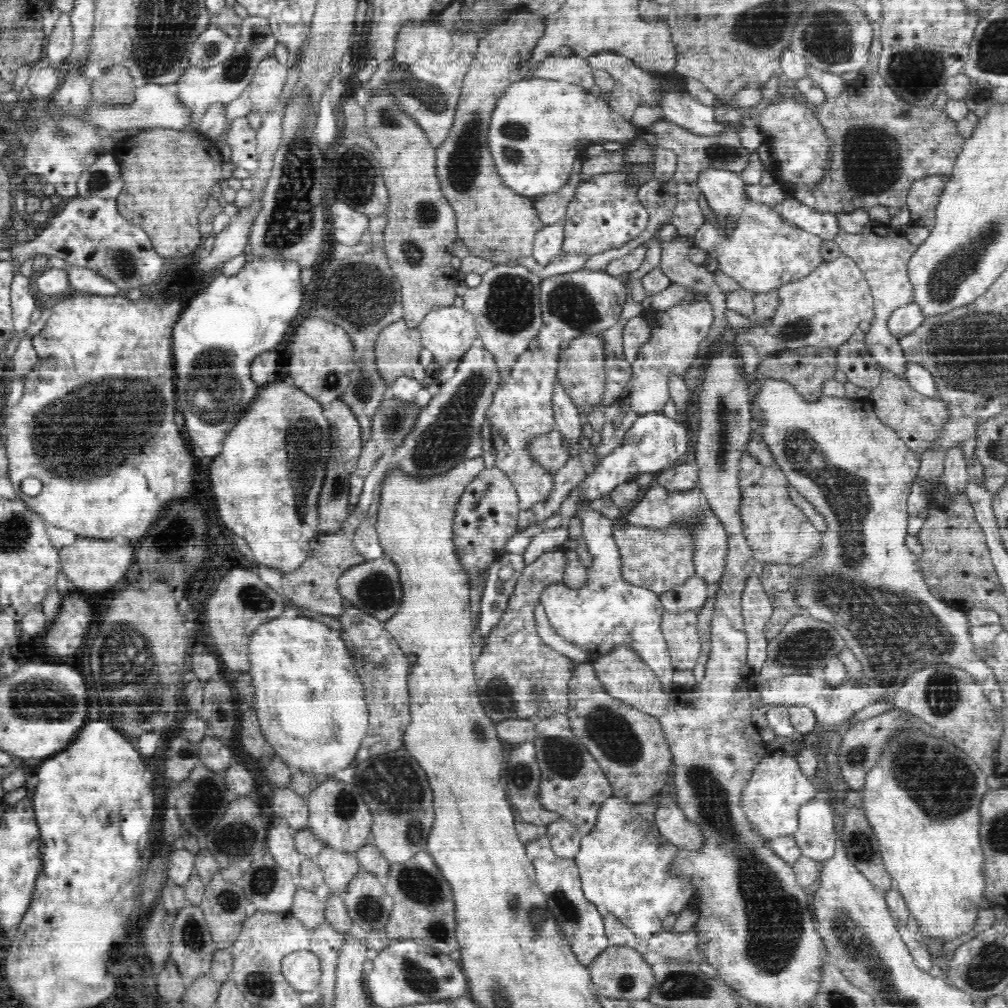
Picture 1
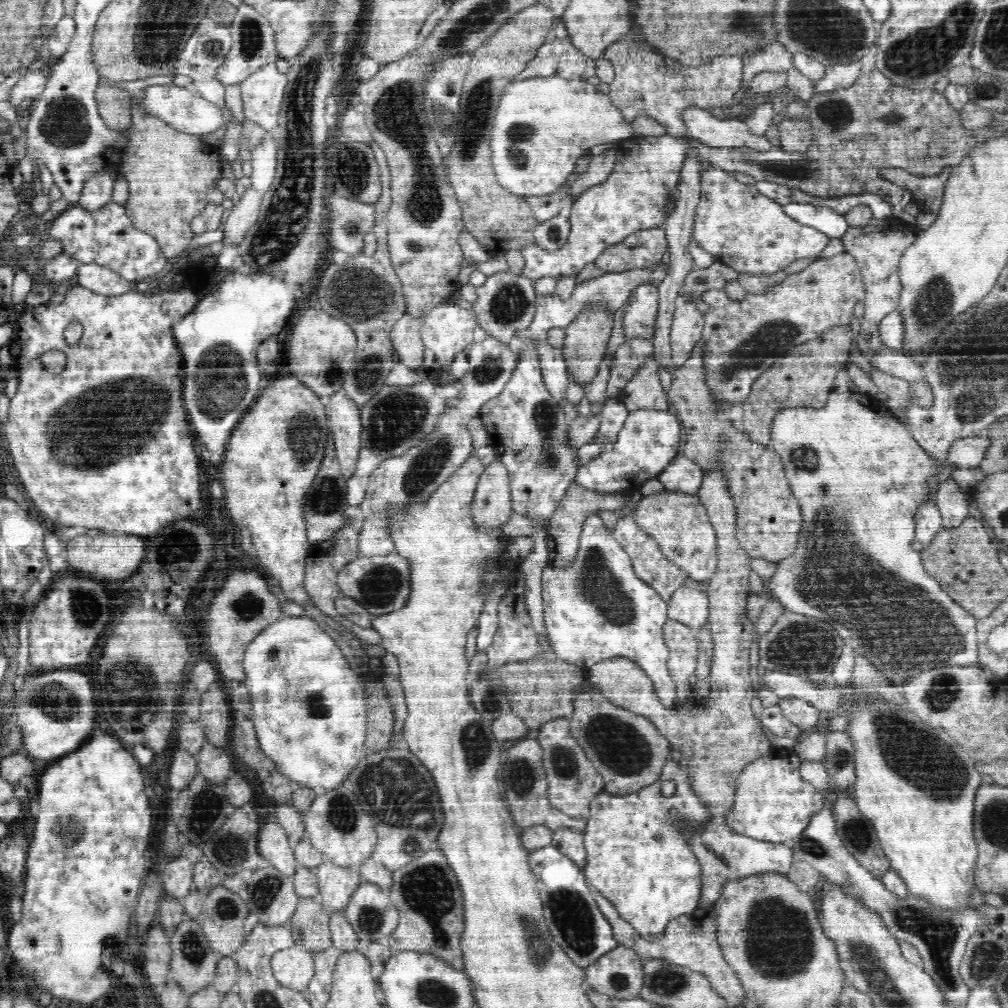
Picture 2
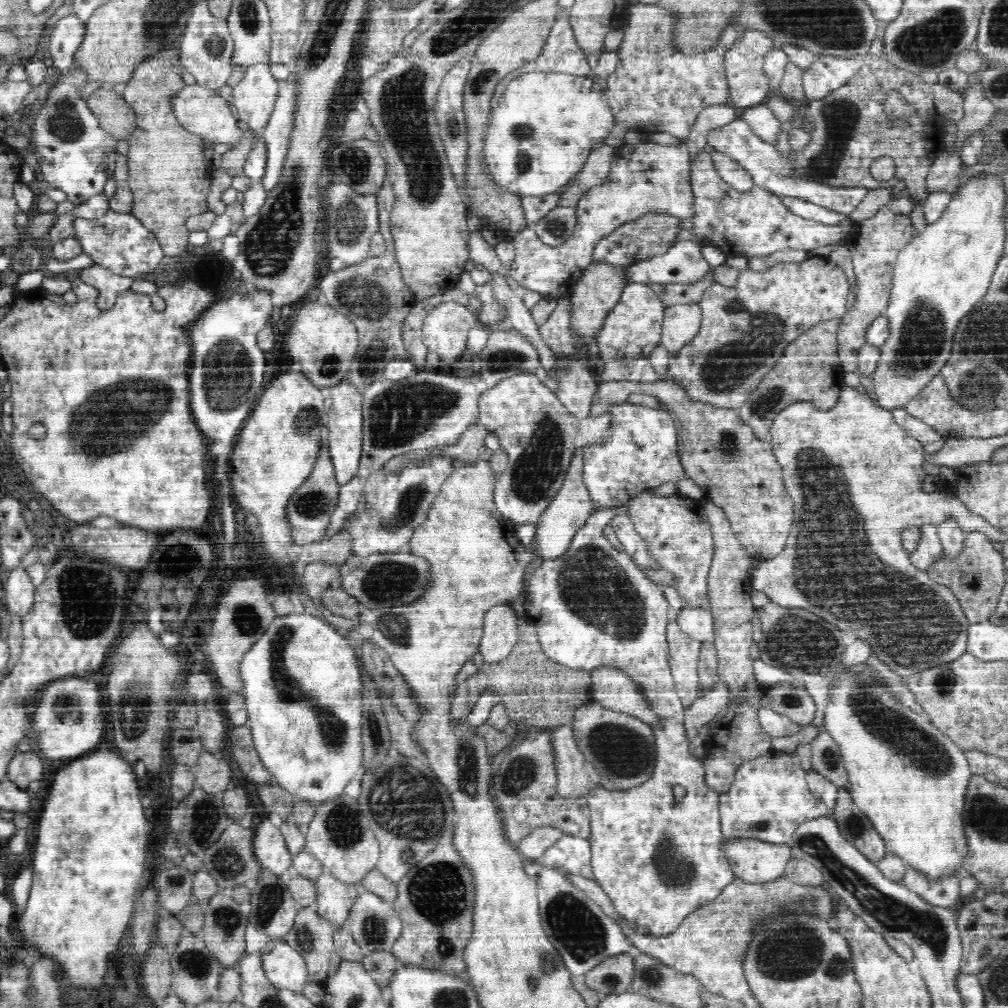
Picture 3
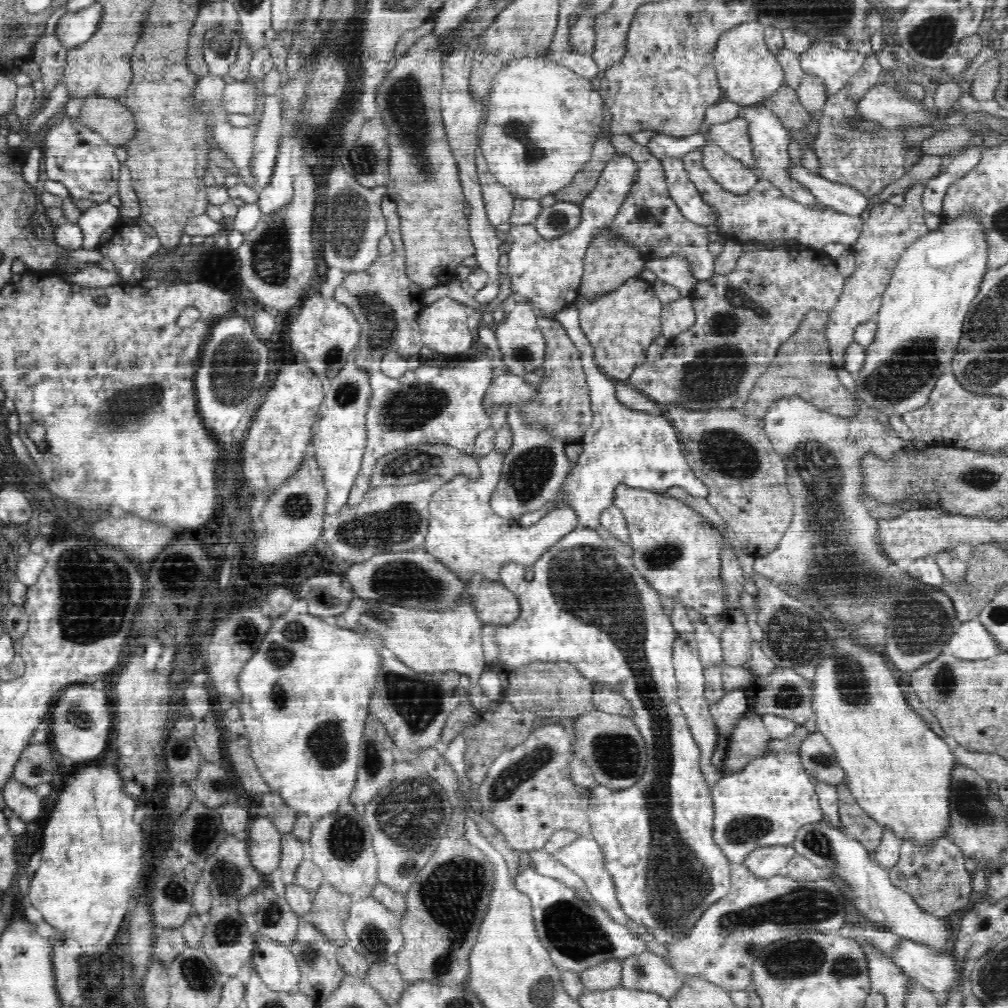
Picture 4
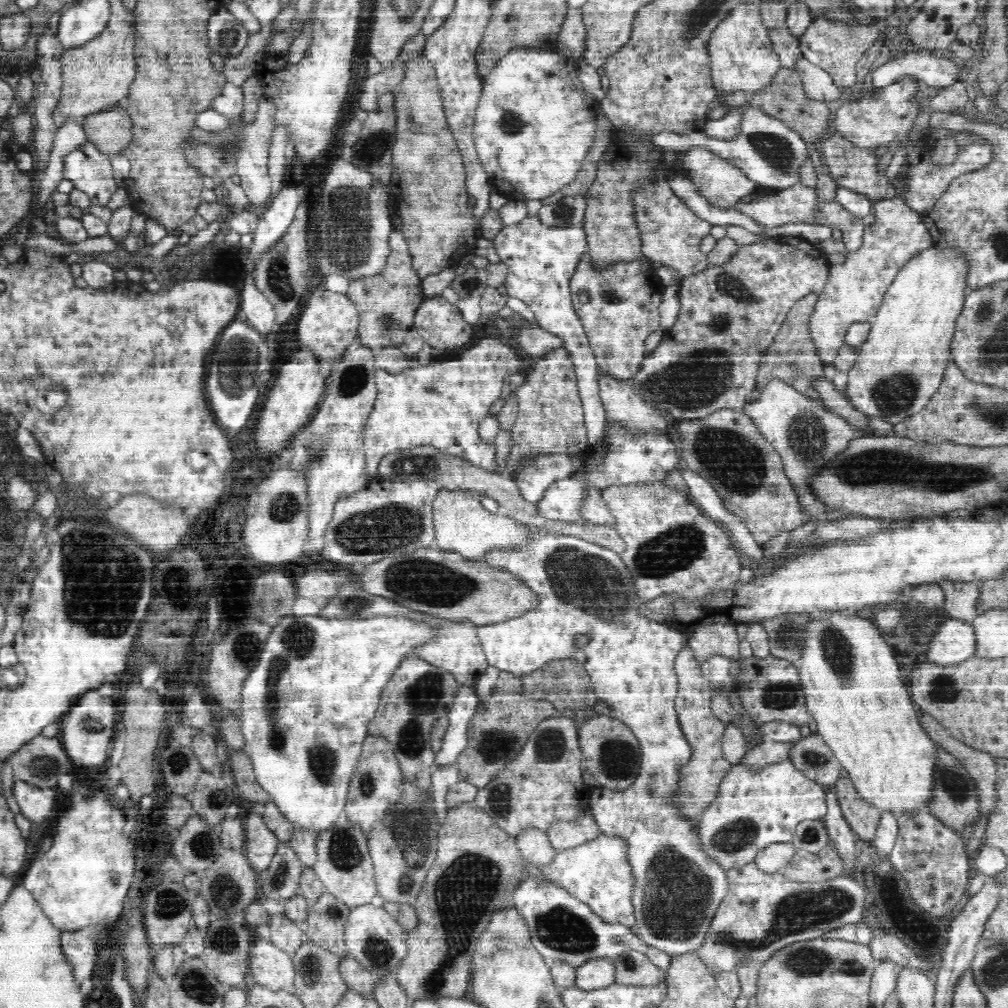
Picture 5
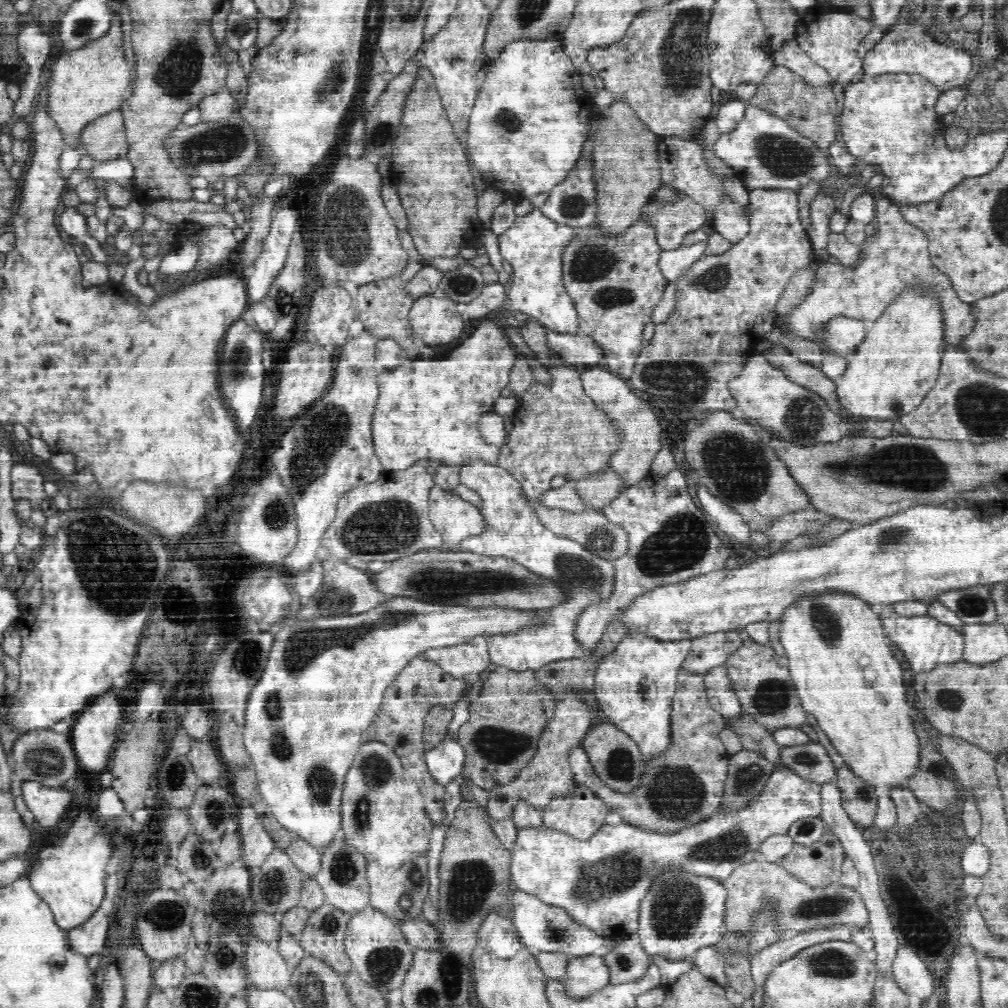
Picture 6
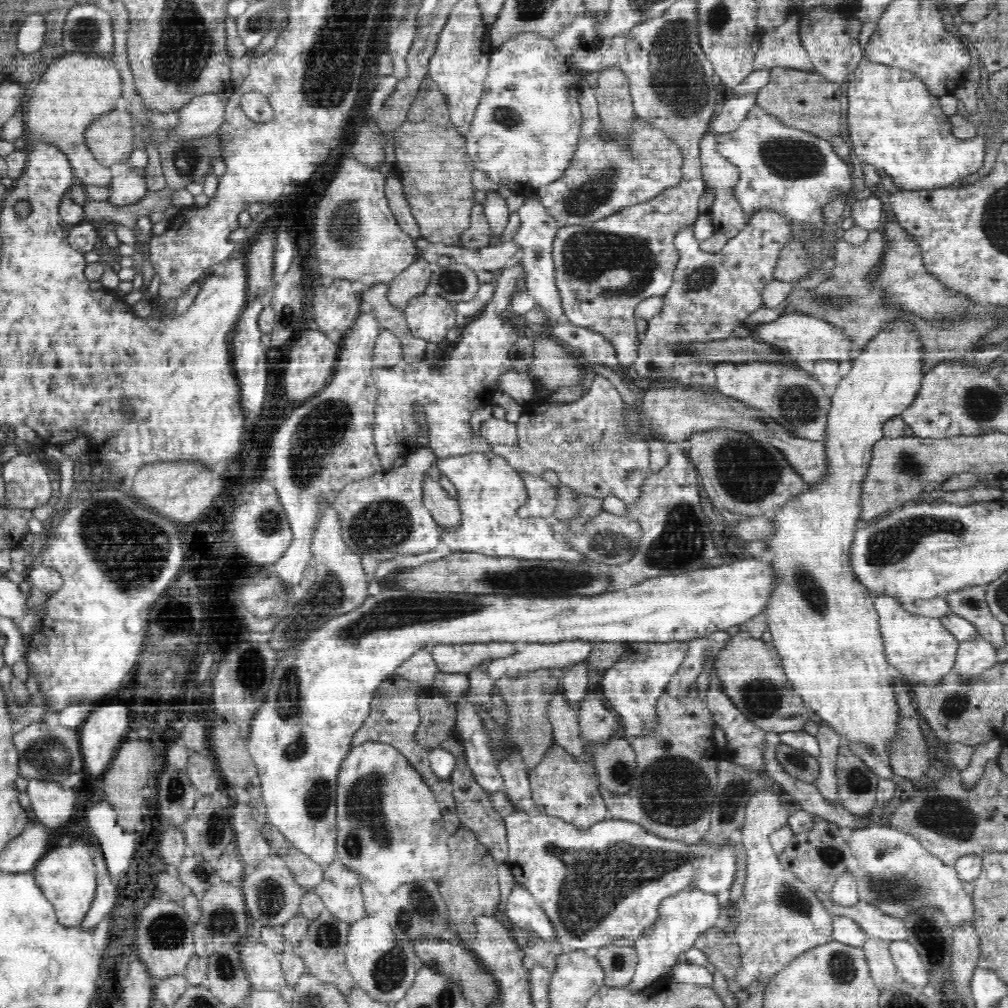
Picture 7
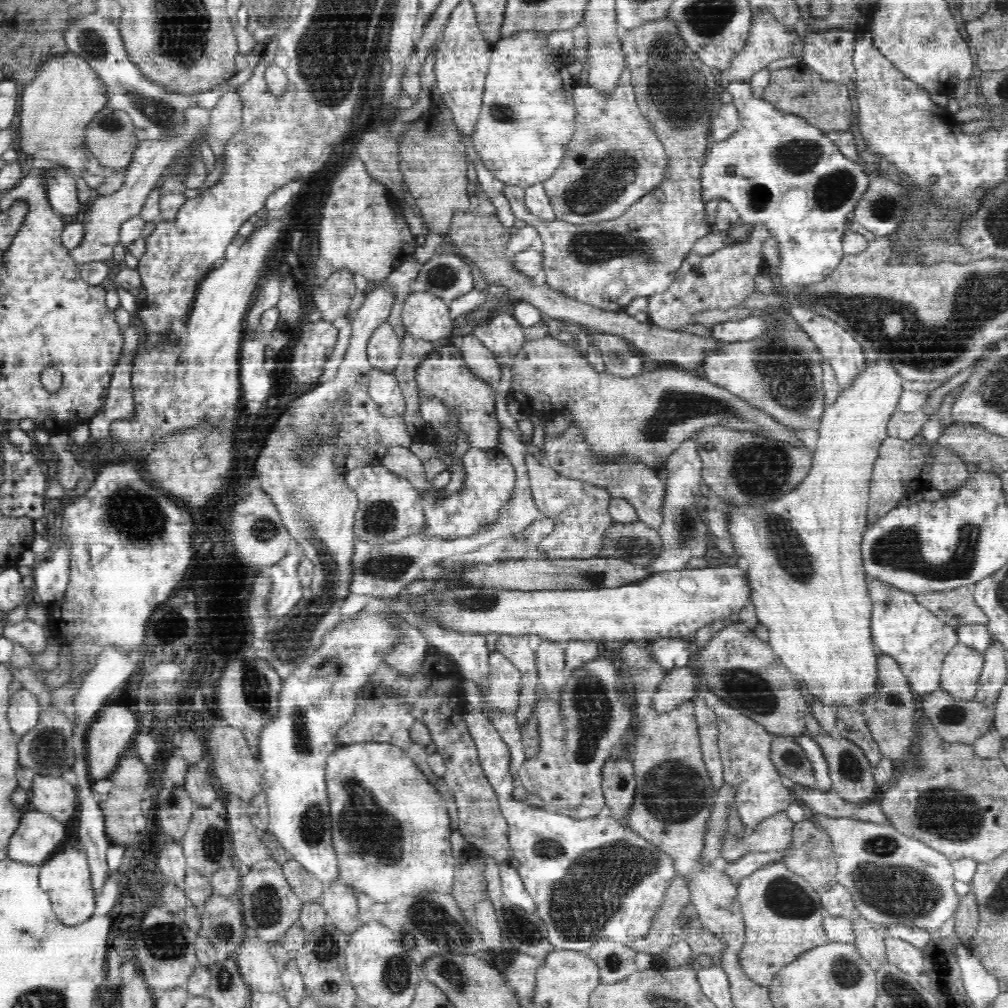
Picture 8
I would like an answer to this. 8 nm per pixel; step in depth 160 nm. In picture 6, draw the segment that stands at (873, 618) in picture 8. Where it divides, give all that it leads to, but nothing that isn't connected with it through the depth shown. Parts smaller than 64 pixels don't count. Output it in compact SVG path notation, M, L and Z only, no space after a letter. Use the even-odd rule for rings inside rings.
M893 604L882 606L880 614L883 632L888 643L896 646L906 662L910 664L910 670L914 674L934 671L940 665L950 665L962 661L964 638L956 630L952 630L948 625L938 622L934 617L926 614L924 616L900 616L896 614Z

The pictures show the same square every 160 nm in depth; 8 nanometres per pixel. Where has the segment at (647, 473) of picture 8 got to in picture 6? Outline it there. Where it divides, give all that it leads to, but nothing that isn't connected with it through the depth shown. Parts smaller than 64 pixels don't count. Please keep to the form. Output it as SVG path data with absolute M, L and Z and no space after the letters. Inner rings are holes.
M560 365L550 371L553 380L551 387L536 382L523 394L518 411L512 416L513 426L509 441L500 447L500 456L496 463L515 476L523 485L530 501L535 502L544 490L551 489L550 480L554 476L564 476L567 481L575 483L596 477L599 479L604 473L612 471L613 458L623 445L623 428L603 406L598 406L592 398L586 396L576 370L576 367Z

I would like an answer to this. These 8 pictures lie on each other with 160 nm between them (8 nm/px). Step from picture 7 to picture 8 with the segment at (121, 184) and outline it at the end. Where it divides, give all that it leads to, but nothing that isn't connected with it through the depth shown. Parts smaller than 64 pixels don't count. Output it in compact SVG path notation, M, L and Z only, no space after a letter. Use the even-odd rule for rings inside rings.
M194 107L187 110L188 122L185 131L181 137L167 142L155 142L149 140L139 140L137 148L133 153L133 160L125 171L125 183L120 190L113 192L111 195L99 195L92 202L90 210L84 214L82 220L83 236L80 243L74 248L68 249L68 257L77 265L86 264L86 262L96 260L108 260L112 258L114 246L121 241L121 226L130 218L139 216L142 206L148 198L152 189L156 189L158 183L167 172L172 161L179 154L185 153L193 146L195 141L200 138L198 132L200 128L206 129L208 126L208 114L206 109Z

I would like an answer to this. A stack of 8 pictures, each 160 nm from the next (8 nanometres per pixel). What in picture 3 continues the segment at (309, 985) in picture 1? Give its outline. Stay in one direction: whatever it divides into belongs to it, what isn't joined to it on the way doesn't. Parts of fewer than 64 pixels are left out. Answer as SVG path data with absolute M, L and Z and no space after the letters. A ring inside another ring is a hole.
M271 938L267 942L262 954L262 966L266 977L275 988L286 988L286 990L292 990L293 993L301 993L302 986L310 980L304 957L284 940Z

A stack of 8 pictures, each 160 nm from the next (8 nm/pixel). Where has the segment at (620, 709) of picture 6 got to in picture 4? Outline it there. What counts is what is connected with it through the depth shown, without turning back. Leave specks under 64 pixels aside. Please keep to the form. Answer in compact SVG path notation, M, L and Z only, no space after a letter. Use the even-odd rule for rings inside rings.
M577 527L570 534L566 534L556 545L550 546L548 552L542 554L532 567L522 567L519 563L506 563L504 567L501 567L500 577L502 584L519 599L520 616L512 624L496 625L494 640L497 643L497 650L501 651L498 666L518 669L524 665L531 664L532 661L566 661L575 666L587 679L594 681L595 684L608 685L608 688L616 690L616 693L620 693L620 696L626 698L630 706L632 706L632 721L640 729L640 733L642 733L642 737L646 741L647 766L640 782L630 788L612 791L607 786L599 784L591 789L588 809L589 825L591 826L590 834L603 850L605 867L612 877L617 901L620 903L622 910L633 920L635 925L642 924L649 928L653 932L656 942L664 945L671 944L671 941L676 941L680 937L686 936L695 922L702 916L702 913L711 904L724 898L730 892L732 864L726 859L722 849L714 841L712 788L708 787L708 783L701 773L700 749L692 736L679 703L679 692L677 691L677 680L673 665L673 644L678 634L671 623L671 618L666 615L666 611L660 605L662 596L640 575L640 572L633 566L632 558L613 552L612 548L605 544L601 534L595 529L588 530L580 527Z

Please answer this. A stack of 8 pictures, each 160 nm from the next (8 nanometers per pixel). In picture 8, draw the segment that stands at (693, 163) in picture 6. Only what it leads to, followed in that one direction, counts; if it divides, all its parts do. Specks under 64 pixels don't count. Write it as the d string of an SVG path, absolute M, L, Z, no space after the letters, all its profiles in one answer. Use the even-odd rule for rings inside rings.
M628 58L622 64L613 90L598 91L589 85L576 86L572 96L576 104L576 130L564 148L564 159L560 162L560 167L554 170L550 178L545 179L543 185L551 198L556 220L580 226L608 222L622 216L640 196L648 194L648 190L652 190L662 180L667 157L664 147L652 131L652 125L648 124L637 105Z

